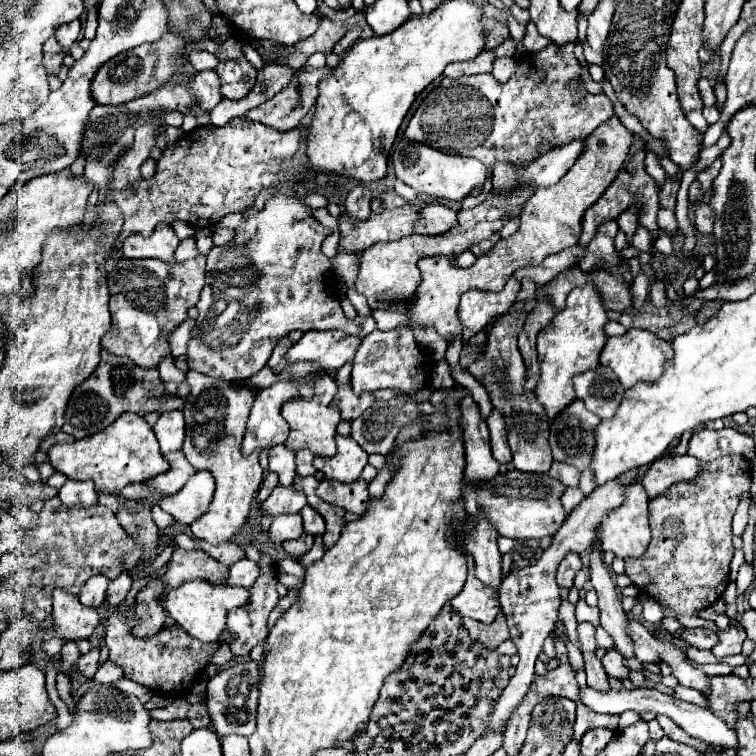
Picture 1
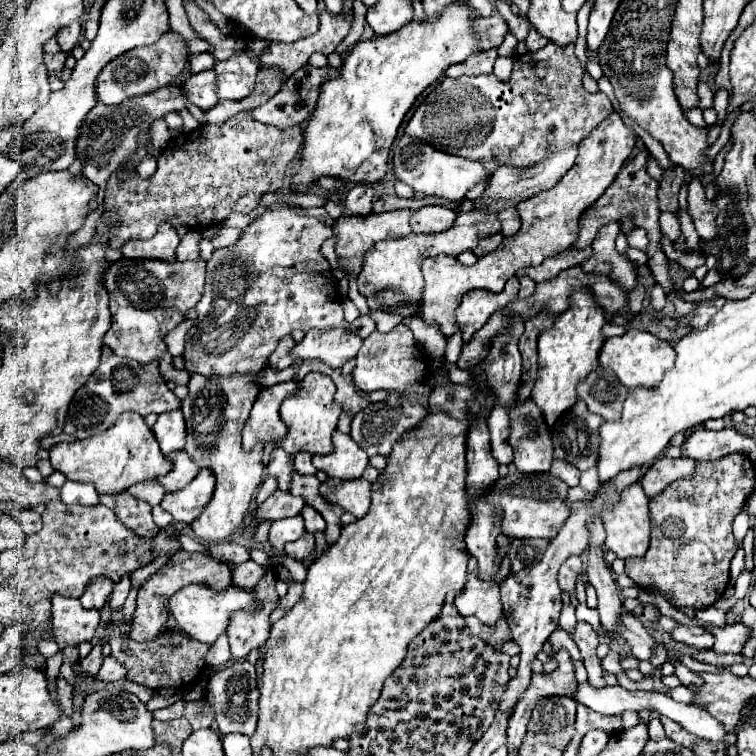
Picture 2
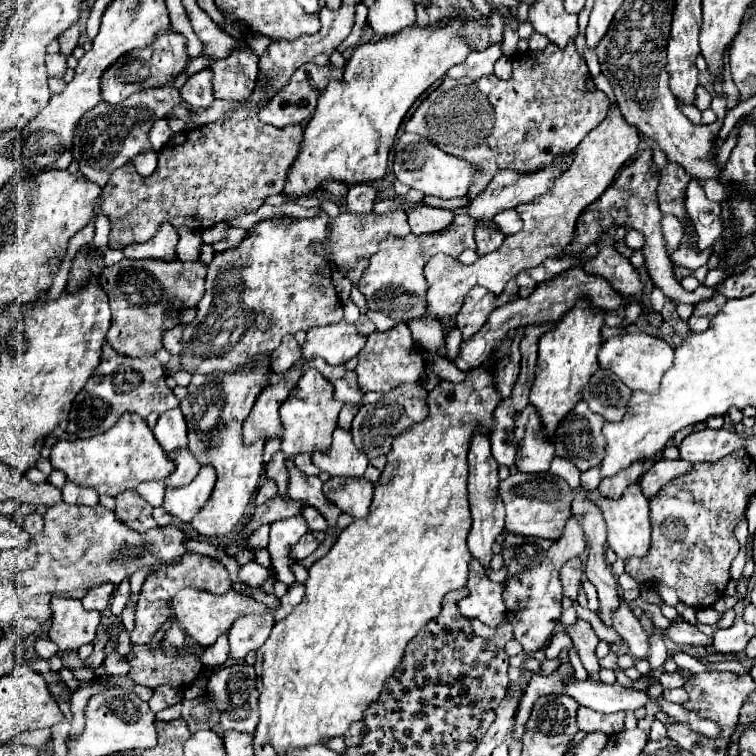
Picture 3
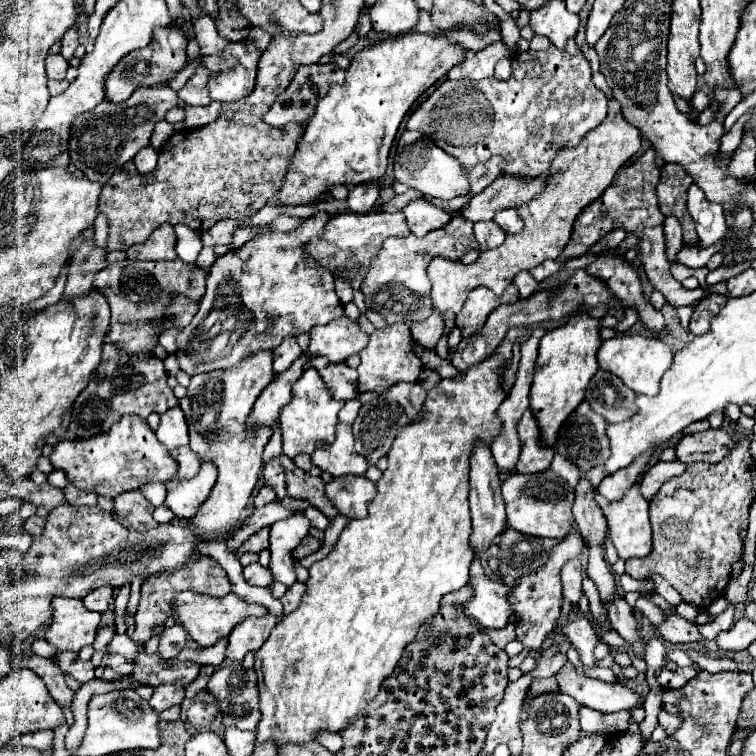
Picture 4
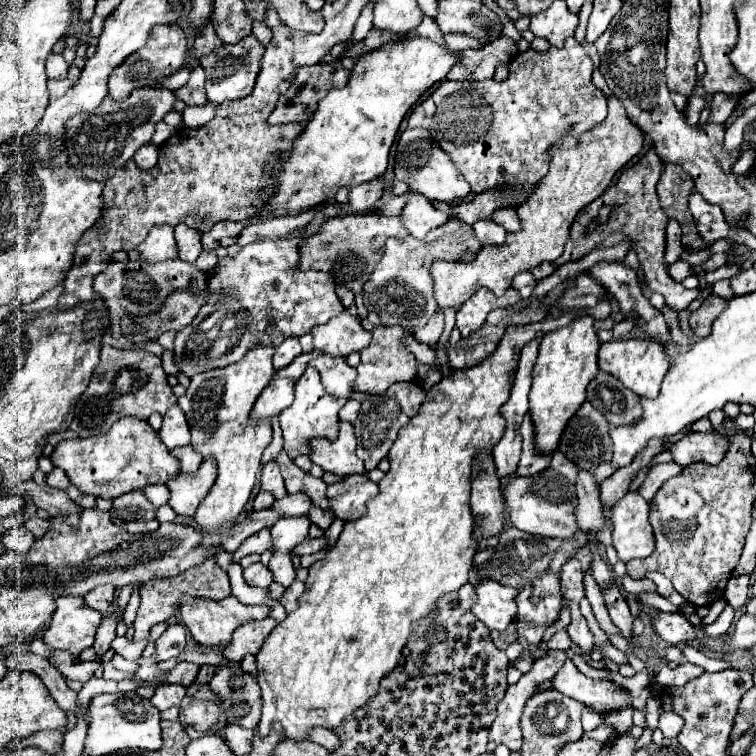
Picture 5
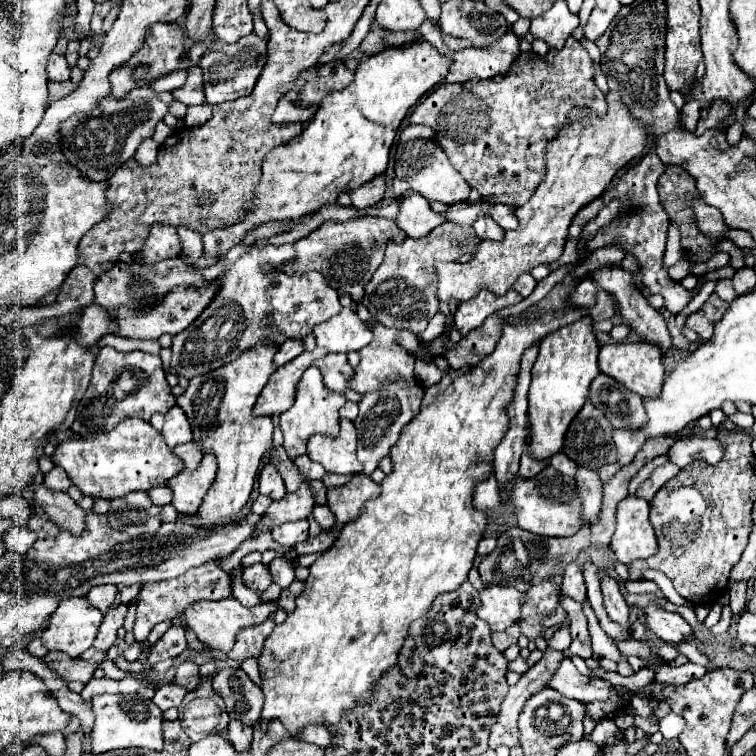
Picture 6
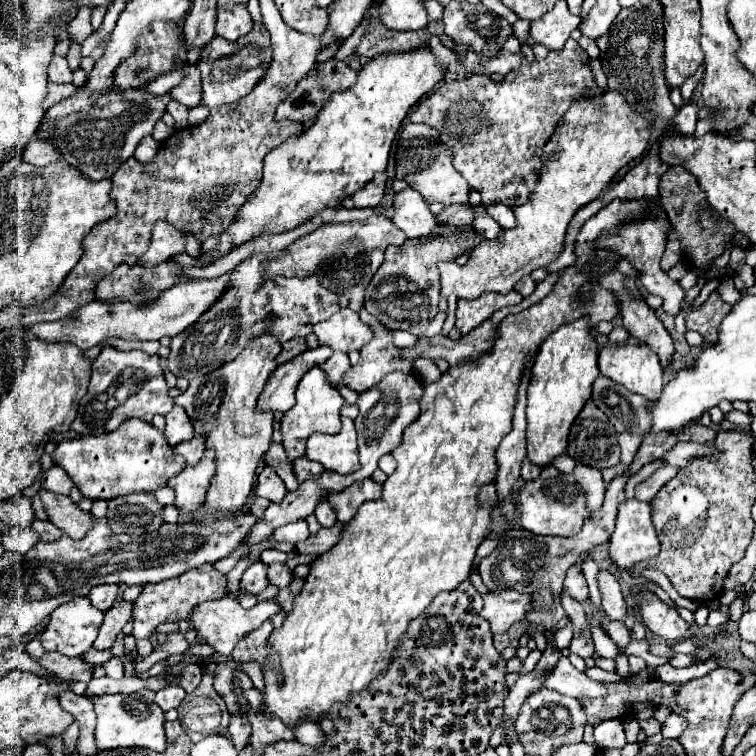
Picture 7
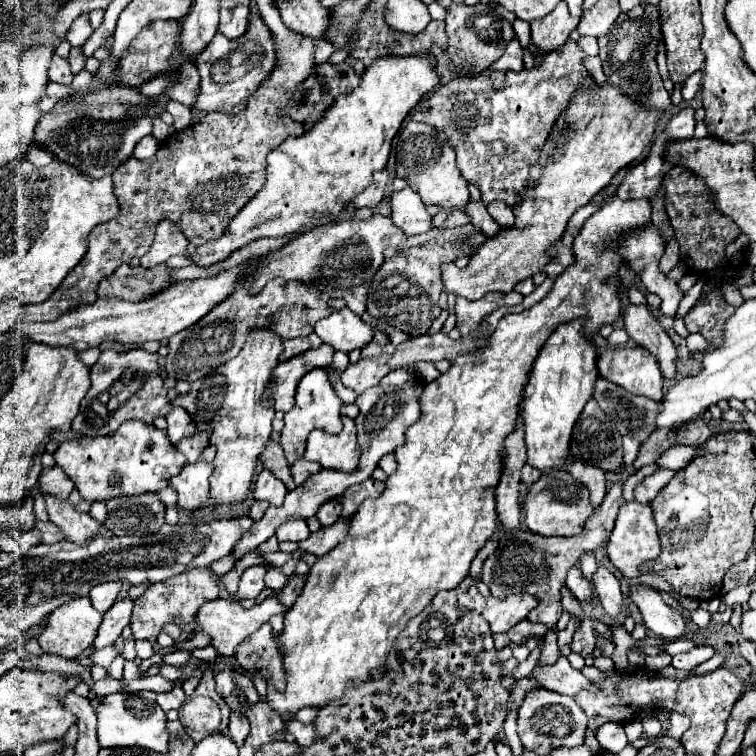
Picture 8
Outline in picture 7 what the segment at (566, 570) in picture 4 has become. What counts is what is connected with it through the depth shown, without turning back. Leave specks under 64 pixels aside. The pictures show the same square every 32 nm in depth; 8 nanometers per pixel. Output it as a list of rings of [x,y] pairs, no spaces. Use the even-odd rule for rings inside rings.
[[[574,564],[572,568],[568,568],[568,574],[566,574],[566,580],[564,580],[564,590],[576,598],[576,600],[588,600],[588,584],[584,580],[584,574],[580,570],[578,564]]]

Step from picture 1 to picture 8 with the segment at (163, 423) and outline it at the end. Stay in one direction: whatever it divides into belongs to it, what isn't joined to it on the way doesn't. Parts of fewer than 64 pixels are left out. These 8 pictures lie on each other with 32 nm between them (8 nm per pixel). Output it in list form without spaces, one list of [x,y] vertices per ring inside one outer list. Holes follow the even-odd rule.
[[[181,407],[173,408],[166,416],[168,438],[172,444],[178,444],[184,436],[196,432],[196,424],[190,415]]]

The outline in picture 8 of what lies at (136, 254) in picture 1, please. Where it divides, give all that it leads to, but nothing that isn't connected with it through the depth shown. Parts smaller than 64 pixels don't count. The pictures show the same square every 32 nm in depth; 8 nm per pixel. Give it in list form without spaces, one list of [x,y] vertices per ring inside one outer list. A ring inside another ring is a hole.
[[[162,220],[156,228],[154,242],[150,250],[140,258],[140,264],[144,268],[154,268],[158,264],[164,264],[174,254],[184,254],[188,248],[188,240],[178,224],[172,224],[172,220]]]

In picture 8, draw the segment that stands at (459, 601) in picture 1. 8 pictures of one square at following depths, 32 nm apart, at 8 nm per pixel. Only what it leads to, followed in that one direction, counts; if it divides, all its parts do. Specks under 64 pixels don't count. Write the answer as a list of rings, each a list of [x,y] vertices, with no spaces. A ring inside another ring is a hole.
[[[512,594],[508,600],[486,598],[486,608],[482,612],[484,620],[490,624],[492,634],[508,632],[512,626],[528,618],[528,612],[538,606],[538,598],[530,594]]]

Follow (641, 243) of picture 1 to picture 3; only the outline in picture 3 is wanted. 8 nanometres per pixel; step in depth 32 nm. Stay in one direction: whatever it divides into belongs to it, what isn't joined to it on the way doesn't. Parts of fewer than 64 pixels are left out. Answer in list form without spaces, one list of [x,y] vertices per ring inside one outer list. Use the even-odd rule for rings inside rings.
[[[630,230],[625,236],[626,246],[630,249],[640,250],[644,246],[645,238],[641,232]]]

